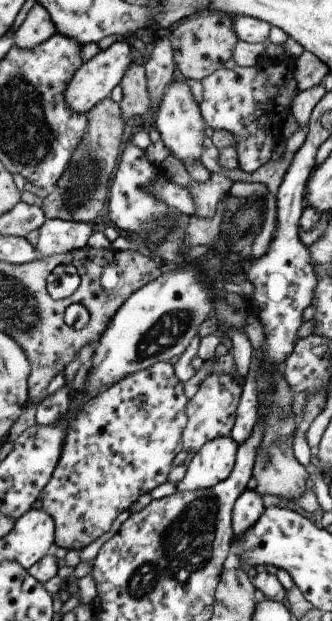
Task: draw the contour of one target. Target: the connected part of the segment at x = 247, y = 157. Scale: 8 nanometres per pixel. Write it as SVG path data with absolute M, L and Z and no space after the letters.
M289 56L275 60L261 57L250 67L218 68L212 75L201 81L204 88L203 99L199 103L202 117L210 127L210 131L220 129L220 131L228 131L234 135L239 168L246 173L252 173L270 161L278 143L283 140L283 120L286 119L287 115L290 115L291 103L300 91L295 78L294 61L295 58Z

